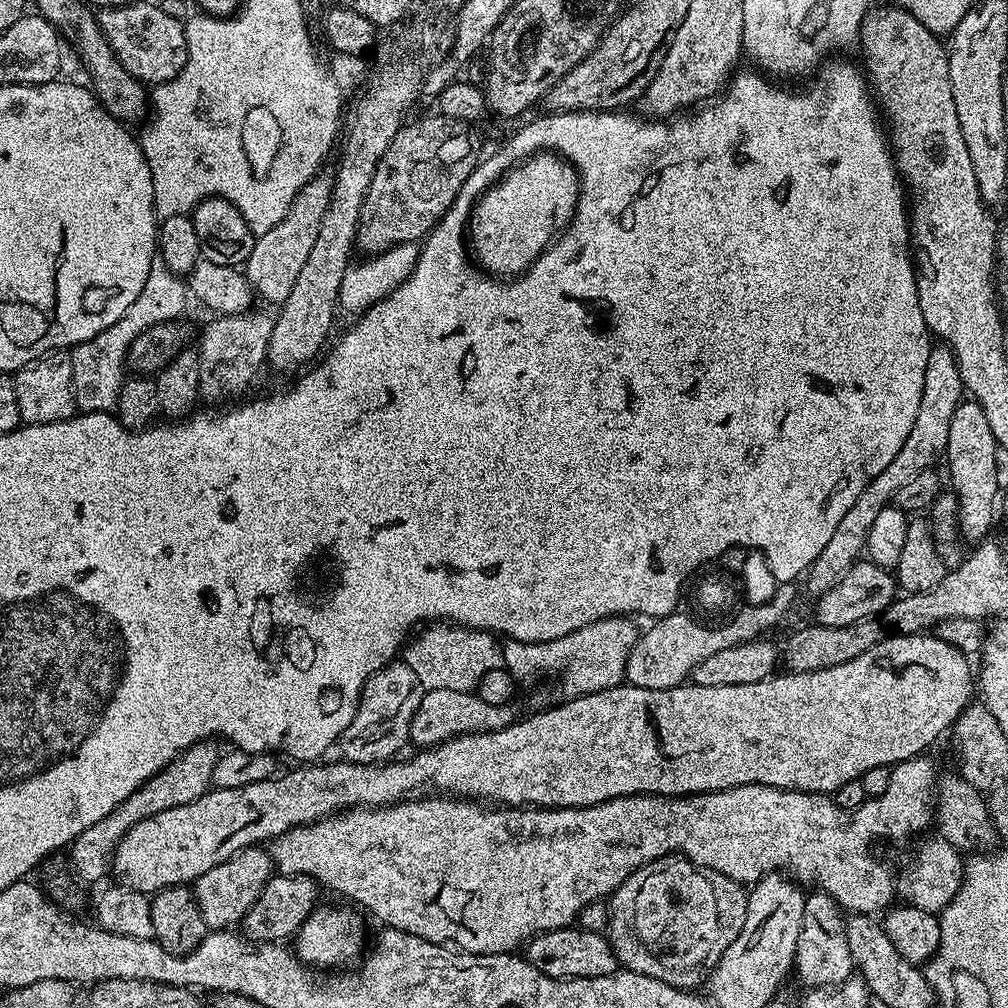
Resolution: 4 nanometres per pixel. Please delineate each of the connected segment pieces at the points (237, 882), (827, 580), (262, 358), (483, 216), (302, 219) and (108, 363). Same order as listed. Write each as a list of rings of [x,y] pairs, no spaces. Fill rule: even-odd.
[[[263,847],[244,848],[238,854],[234,854],[226,862],[222,862],[218,866],[214,866],[210,870],[206,870],[204,874],[199,876],[194,882],[194,895],[196,897],[196,905],[198,910],[202,910],[202,918],[206,922],[206,926],[210,930],[224,930],[232,923],[243,921],[244,912],[252,905],[252,902],[260,896],[260,891],[266,886],[266,882],[272,879],[274,875],[274,865],[272,857]]]
[[[940,342],[929,347],[926,358],[926,378],[922,378],[922,402],[918,402],[918,415],[914,417],[914,430],[902,442],[902,450],[894,454],[894,462],[882,470],[874,479],[865,486],[862,494],[846,510],[846,518],[838,522],[838,530],[834,530],[834,538],[826,542],[826,550],[818,554],[810,569],[812,584],[817,593],[825,592],[836,580],[846,574],[846,570],[857,560],[861,559],[864,552],[864,543],[870,534],[870,525],[883,508],[893,503],[892,495],[895,492],[905,491],[908,484],[920,471],[933,467],[936,459],[945,455],[950,438],[950,418],[954,418],[954,410],[965,399],[966,389],[960,377],[959,364],[956,355],[950,351],[947,344]]]
[[[249,310],[233,316],[217,315],[204,328],[200,336],[198,359],[200,362],[200,394],[206,401],[224,400],[227,396],[243,397],[248,383],[268,358],[270,334],[276,325],[276,316],[268,312]]]
[[[541,150],[505,171],[475,201],[470,213],[470,248],[475,259],[480,259],[479,267],[496,278],[515,278],[527,272],[568,227],[579,197],[580,173],[551,150]]]
[[[317,174],[294,198],[286,218],[274,226],[274,230],[266,230],[266,234],[255,237],[252,249],[246,261],[246,275],[252,291],[257,297],[265,296],[273,306],[284,303],[284,299],[294,290],[294,282],[306,258],[310,258],[310,250],[314,250],[314,238],[318,238],[318,230],[322,226],[322,218],[332,201],[333,177]]]
[[[155,275],[146,278],[146,286],[142,286],[142,294],[138,294],[134,306],[130,306],[130,310],[126,310],[126,314],[122,314],[122,318],[118,318],[114,326],[102,330],[102,334],[94,334],[94,338],[71,349],[70,355],[74,366],[72,385],[76,407],[80,412],[115,413],[118,394],[126,379],[125,364],[128,351],[134,338],[138,338],[138,334],[142,334],[150,326],[163,324],[165,320],[177,321],[183,314],[185,285],[180,282],[156,284],[156,279]]]

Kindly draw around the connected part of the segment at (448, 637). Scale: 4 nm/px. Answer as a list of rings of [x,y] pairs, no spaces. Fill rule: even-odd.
[[[446,622],[427,625],[420,636],[409,639],[402,650],[402,662],[410,666],[423,691],[475,691],[482,677],[491,670],[505,668],[503,645],[489,632],[478,632]]]

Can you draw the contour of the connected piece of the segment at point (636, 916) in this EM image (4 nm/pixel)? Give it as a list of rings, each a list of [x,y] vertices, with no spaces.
[[[679,854],[663,856],[631,872],[610,896],[612,916],[606,935],[612,941],[616,959],[629,972],[641,972],[675,988],[695,989],[696,972],[711,973],[722,954],[738,938],[746,922],[748,892],[720,872],[698,870]]]

